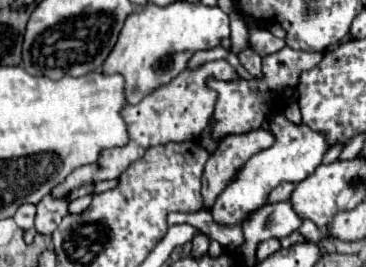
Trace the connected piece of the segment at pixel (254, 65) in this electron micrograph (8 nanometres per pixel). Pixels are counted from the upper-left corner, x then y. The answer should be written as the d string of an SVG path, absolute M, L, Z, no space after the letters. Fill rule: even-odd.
M251 48L241 52L240 63L244 68L255 78L261 78L262 73L262 58Z

